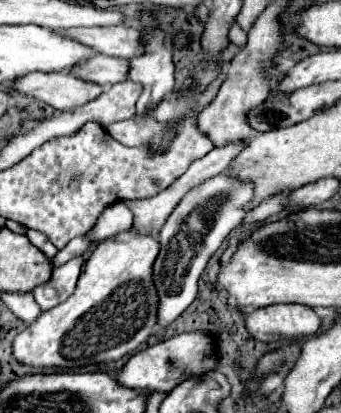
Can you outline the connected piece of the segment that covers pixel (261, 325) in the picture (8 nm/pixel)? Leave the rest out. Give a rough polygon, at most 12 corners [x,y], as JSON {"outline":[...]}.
{"outline":[[302,304],[246,314],[262,342],[312,336],[322,320]]}

